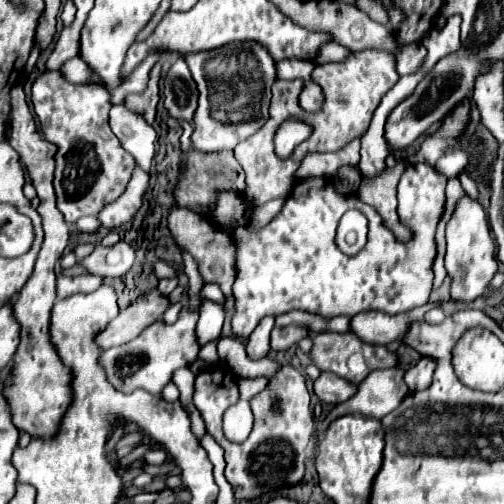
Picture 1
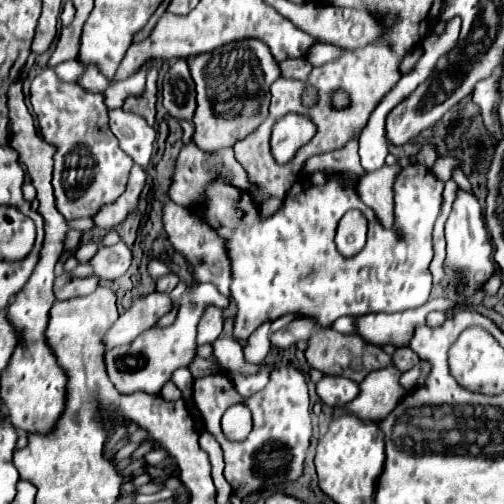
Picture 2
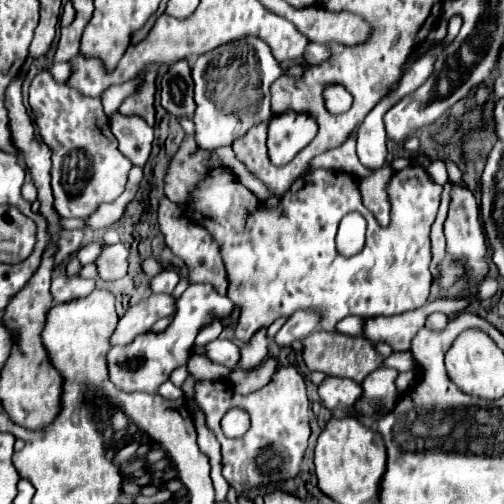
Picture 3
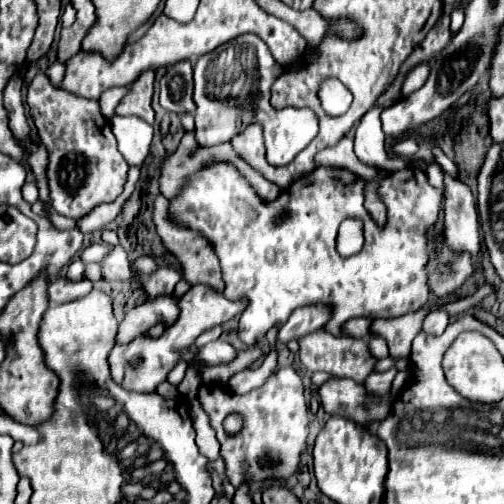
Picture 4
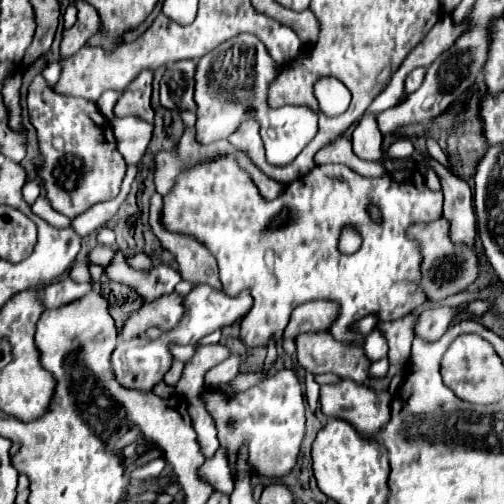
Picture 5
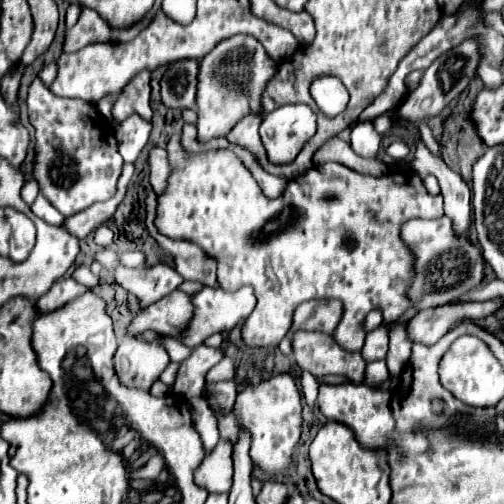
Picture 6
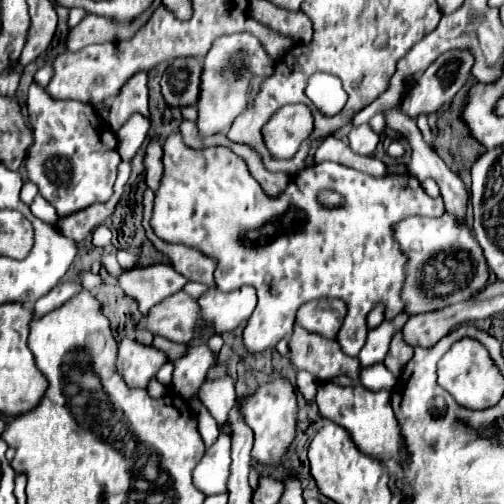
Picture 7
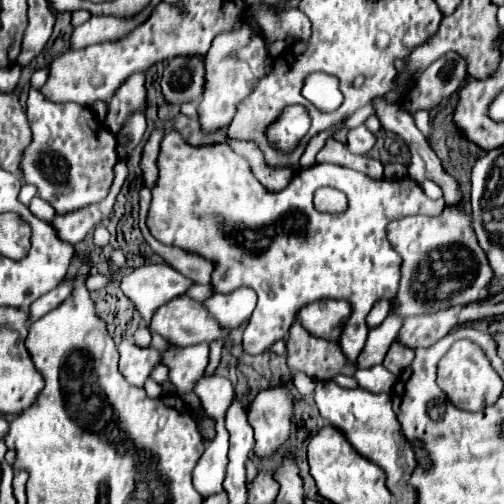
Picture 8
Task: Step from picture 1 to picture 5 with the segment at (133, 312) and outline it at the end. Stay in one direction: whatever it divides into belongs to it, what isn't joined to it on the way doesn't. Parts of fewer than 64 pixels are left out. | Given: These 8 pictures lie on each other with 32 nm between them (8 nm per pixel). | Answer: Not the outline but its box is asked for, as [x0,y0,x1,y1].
[122,292,186,338]

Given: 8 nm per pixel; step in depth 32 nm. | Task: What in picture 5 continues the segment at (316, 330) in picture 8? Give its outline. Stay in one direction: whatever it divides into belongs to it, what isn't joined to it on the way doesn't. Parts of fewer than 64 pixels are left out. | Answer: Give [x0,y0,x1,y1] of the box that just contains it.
[284,300,340,338]

